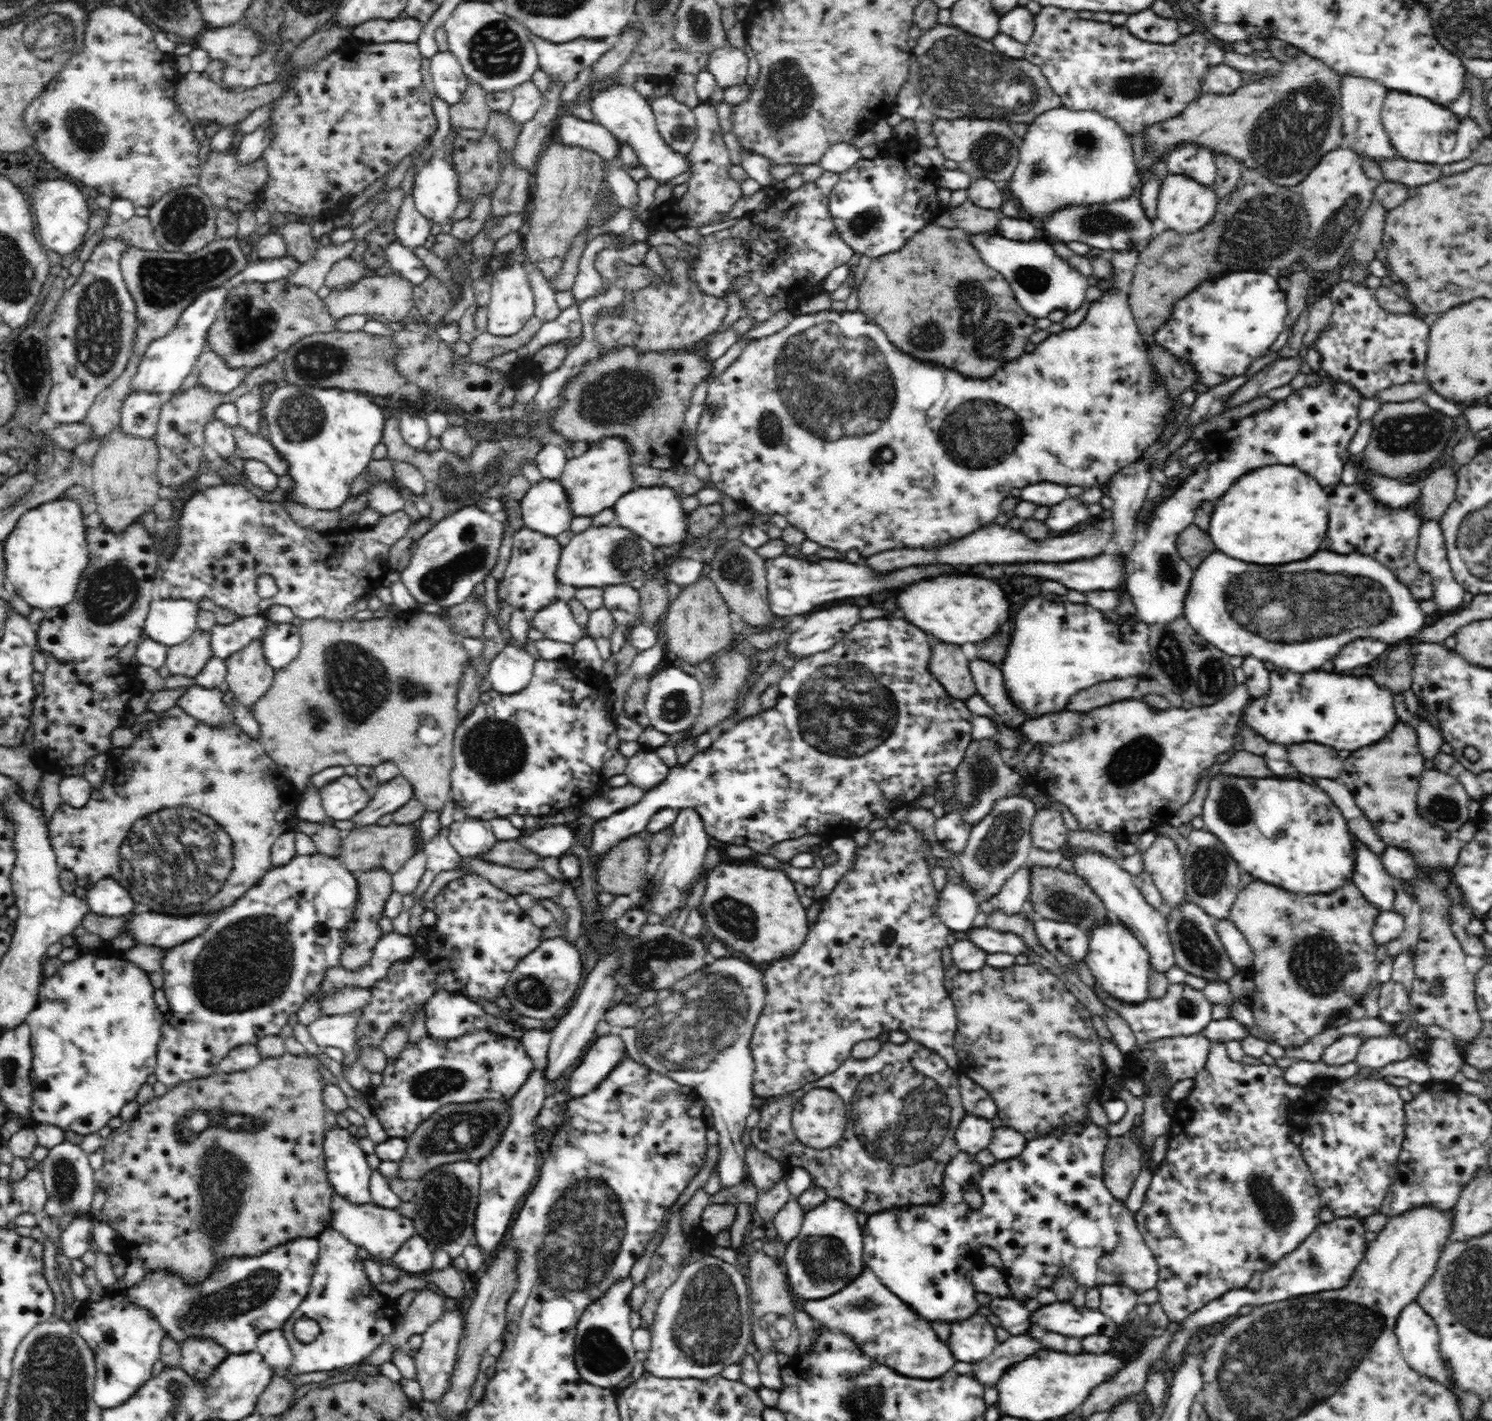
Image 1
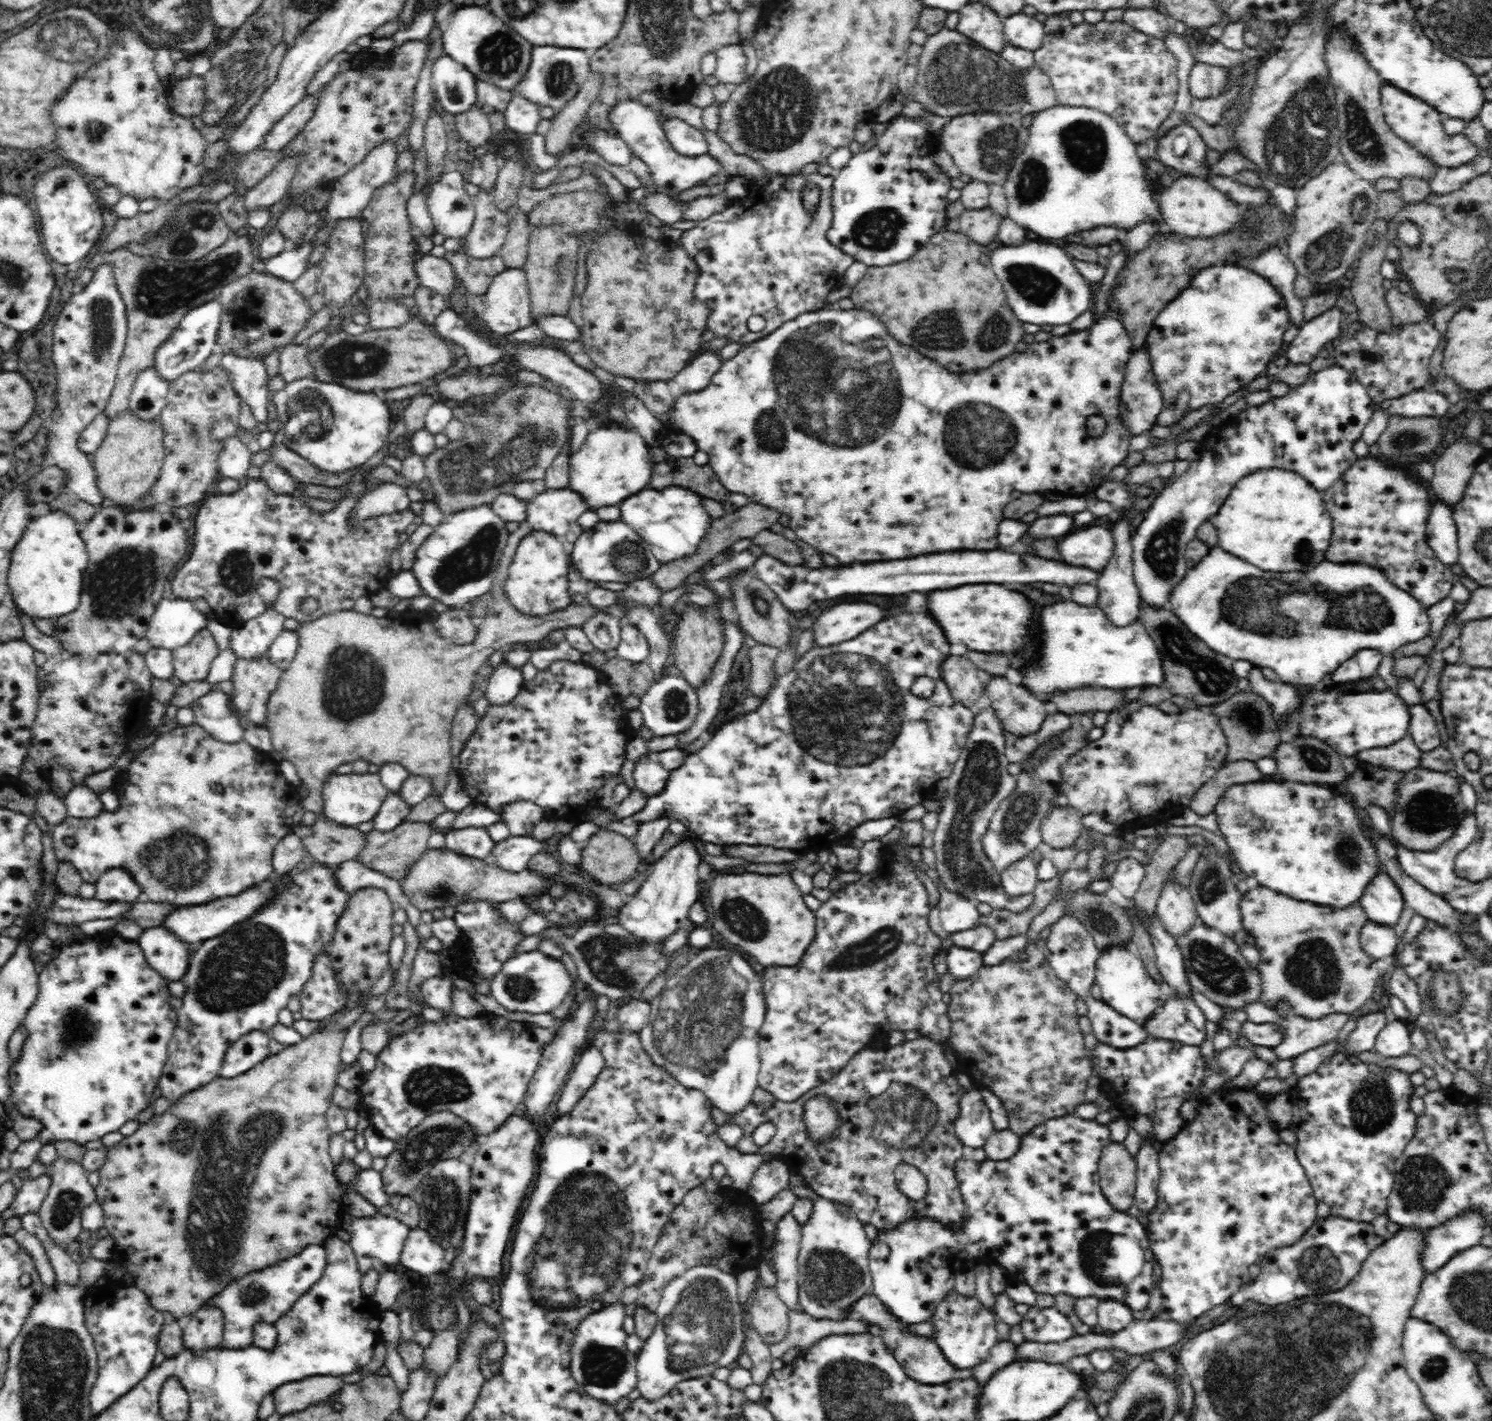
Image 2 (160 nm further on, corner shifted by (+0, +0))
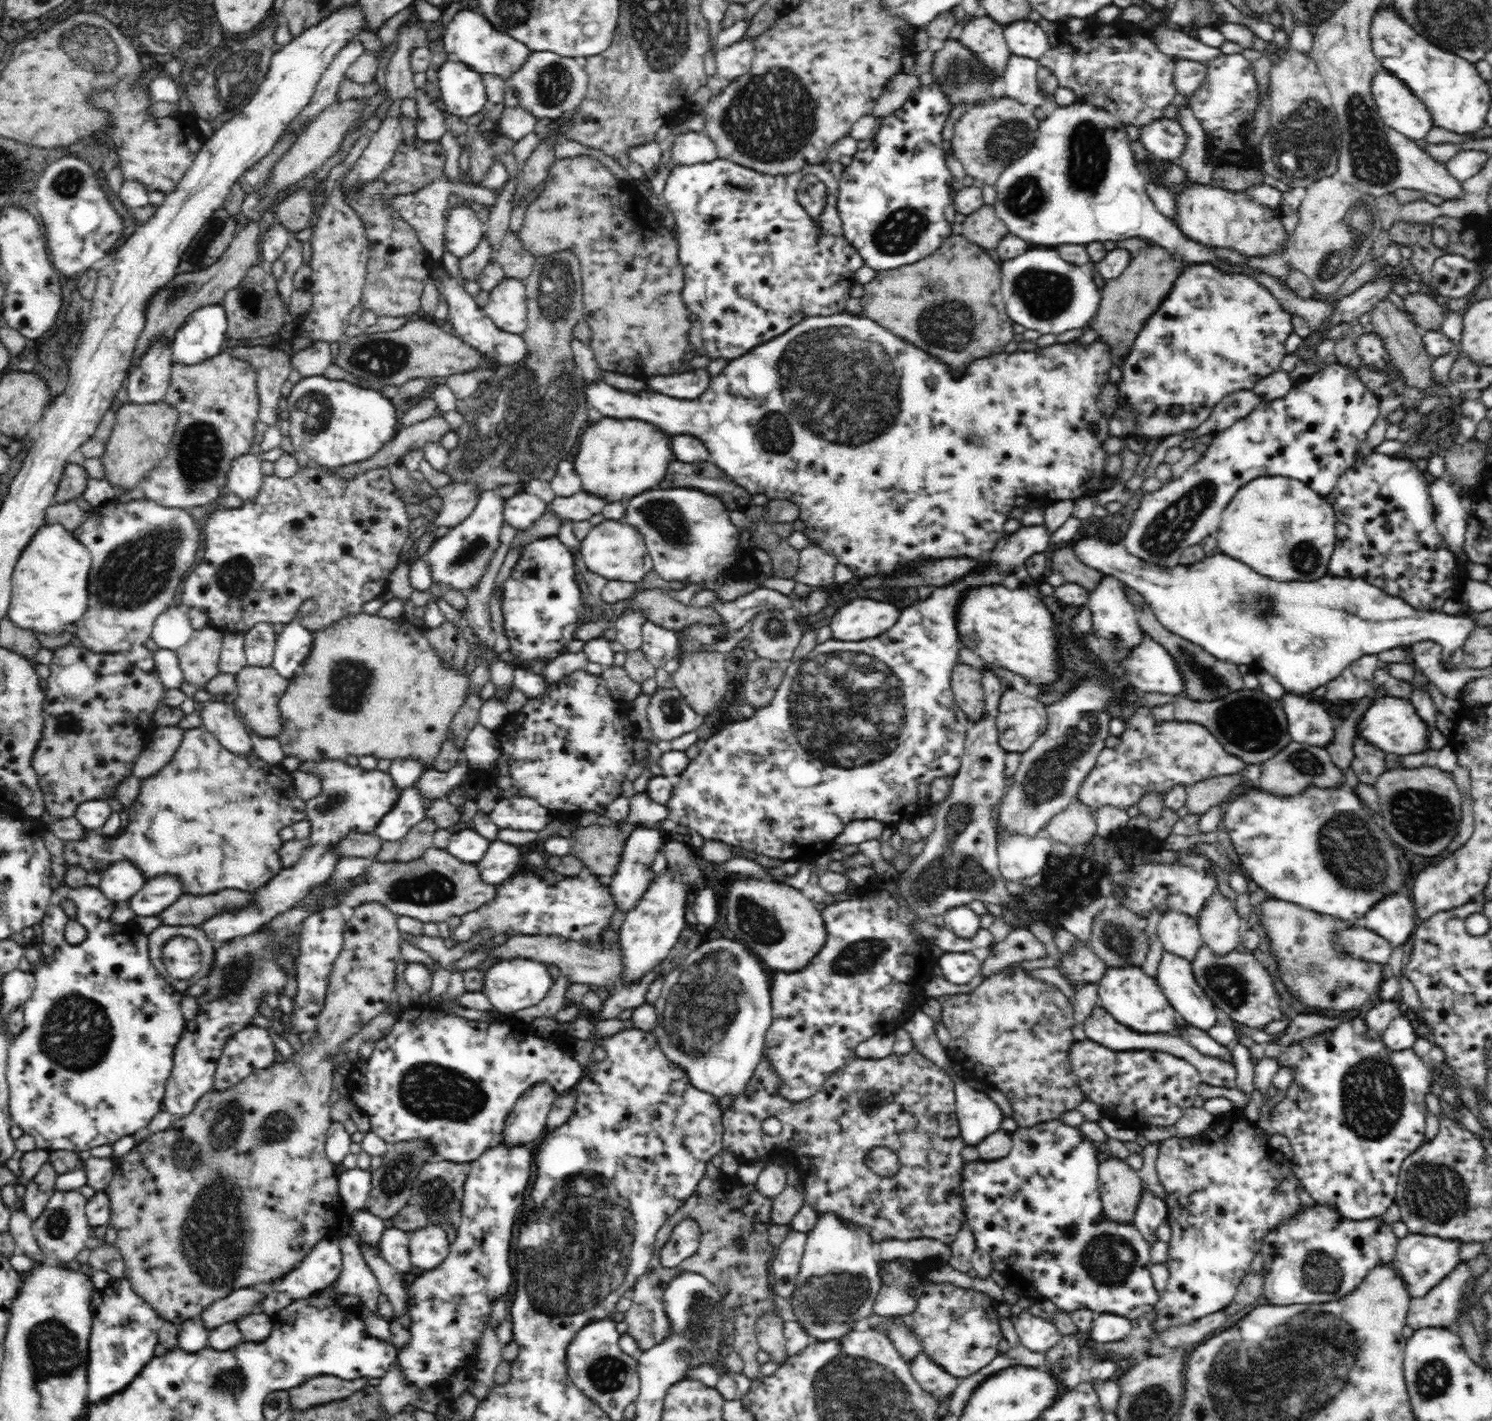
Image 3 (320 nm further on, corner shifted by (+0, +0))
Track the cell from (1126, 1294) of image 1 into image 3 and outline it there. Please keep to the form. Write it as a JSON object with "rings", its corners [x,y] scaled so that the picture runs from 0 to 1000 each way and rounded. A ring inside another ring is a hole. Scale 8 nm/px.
{"rings":[[[744,923],[735,924],[729,936],[731,944],[748,944],[755,942],[759,937],[757,929],[757,927]]]}

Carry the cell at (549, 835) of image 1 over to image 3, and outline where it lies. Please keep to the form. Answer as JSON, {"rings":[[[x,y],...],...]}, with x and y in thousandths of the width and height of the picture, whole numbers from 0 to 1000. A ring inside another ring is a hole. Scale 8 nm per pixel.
{"rings":[[[332,590],[329,592],[324,604],[319,608],[324,620],[334,623],[350,614],[349,608],[351,602],[350,595]]]}

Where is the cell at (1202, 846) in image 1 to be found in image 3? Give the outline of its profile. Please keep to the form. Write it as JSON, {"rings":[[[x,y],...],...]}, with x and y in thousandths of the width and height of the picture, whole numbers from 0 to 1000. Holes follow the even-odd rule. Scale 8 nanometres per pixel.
{"rings":[[[814,626],[802,645],[806,663],[816,671],[831,667],[834,651],[827,636],[828,634],[820,631],[817,626]]]}

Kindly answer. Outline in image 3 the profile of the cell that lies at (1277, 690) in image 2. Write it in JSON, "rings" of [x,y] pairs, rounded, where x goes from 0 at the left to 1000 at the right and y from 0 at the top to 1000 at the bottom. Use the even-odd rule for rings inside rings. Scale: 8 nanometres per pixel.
{"rings":[[[863,486],[857,495],[863,505],[866,521],[886,525],[893,521],[895,510],[886,495]]]}

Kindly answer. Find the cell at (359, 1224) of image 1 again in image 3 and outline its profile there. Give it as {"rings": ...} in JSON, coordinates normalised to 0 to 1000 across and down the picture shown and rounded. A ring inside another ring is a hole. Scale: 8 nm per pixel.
{"rings":[[[263,863],[258,864],[253,874],[253,879],[257,885],[269,897],[275,895],[276,892],[273,879],[274,871],[275,867]]]}

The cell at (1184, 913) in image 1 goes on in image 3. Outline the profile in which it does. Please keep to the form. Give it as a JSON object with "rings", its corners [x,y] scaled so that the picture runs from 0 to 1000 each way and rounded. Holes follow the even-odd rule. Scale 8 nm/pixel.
{"rings":[[[806,663],[800,671],[798,681],[806,699],[815,709],[823,712],[826,718],[838,723],[847,725],[849,721],[861,716],[861,709],[851,684],[836,669],[828,667],[816,671],[810,664]]]}

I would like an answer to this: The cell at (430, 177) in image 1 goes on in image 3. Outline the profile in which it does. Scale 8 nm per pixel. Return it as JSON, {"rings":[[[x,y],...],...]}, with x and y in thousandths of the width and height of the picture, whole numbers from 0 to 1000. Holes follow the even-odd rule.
{"rings":[[[308,141],[304,145],[298,146],[298,172],[300,177],[307,182],[315,179],[325,165],[326,159],[322,156],[320,150]]]}

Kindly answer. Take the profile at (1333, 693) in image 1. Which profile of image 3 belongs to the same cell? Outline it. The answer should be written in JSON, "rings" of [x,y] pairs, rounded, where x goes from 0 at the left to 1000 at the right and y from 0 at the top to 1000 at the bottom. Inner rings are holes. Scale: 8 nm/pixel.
{"rings":[[[930,489],[922,490],[914,501],[914,504],[912,505],[912,508],[909,510],[909,518],[912,521],[916,522],[917,524],[922,525],[926,529],[938,531],[958,528],[955,524],[956,514],[956,509],[950,505],[946,493]]]}

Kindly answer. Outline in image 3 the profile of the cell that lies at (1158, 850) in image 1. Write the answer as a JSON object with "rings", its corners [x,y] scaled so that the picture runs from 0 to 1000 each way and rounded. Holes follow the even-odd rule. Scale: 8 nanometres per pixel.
{"rings":[[[782,639],[778,643],[775,657],[781,669],[791,672],[798,677],[806,664],[802,645],[790,640]]]}

